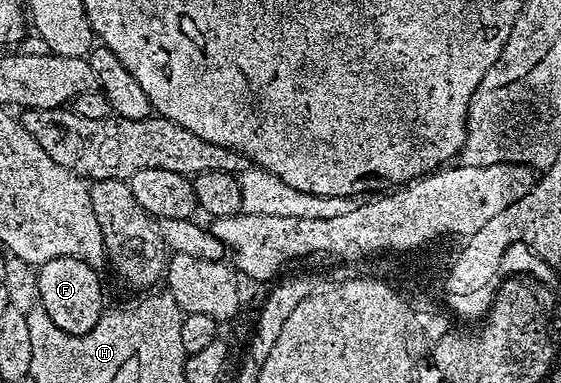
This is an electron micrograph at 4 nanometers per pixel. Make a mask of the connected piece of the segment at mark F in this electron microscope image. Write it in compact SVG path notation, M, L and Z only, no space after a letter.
M74 258L47 260L39 267L37 270L39 305L46 310L47 316L56 328L62 329L65 333L80 336L91 332L91 328L99 324L106 306L97 274L98 271L94 267Z

